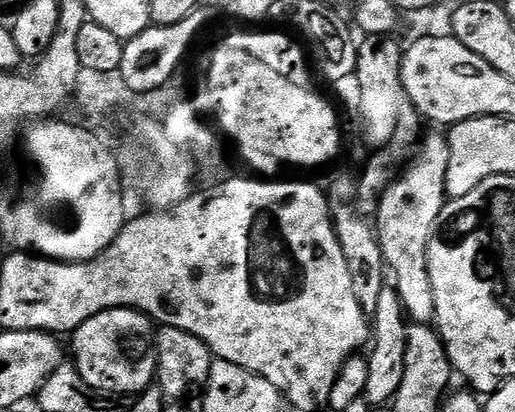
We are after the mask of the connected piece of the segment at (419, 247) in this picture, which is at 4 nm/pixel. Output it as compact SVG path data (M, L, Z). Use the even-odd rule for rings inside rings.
M440 134L428 138L422 147L398 179L393 178L381 192L374 228L384 264L396 286L400 302L404 304L405 314L415 324L432 325L436 320L436 307L434 283L430 283L428 244L437 236L440 216L448 201L445 179L449 145L447 138Z

